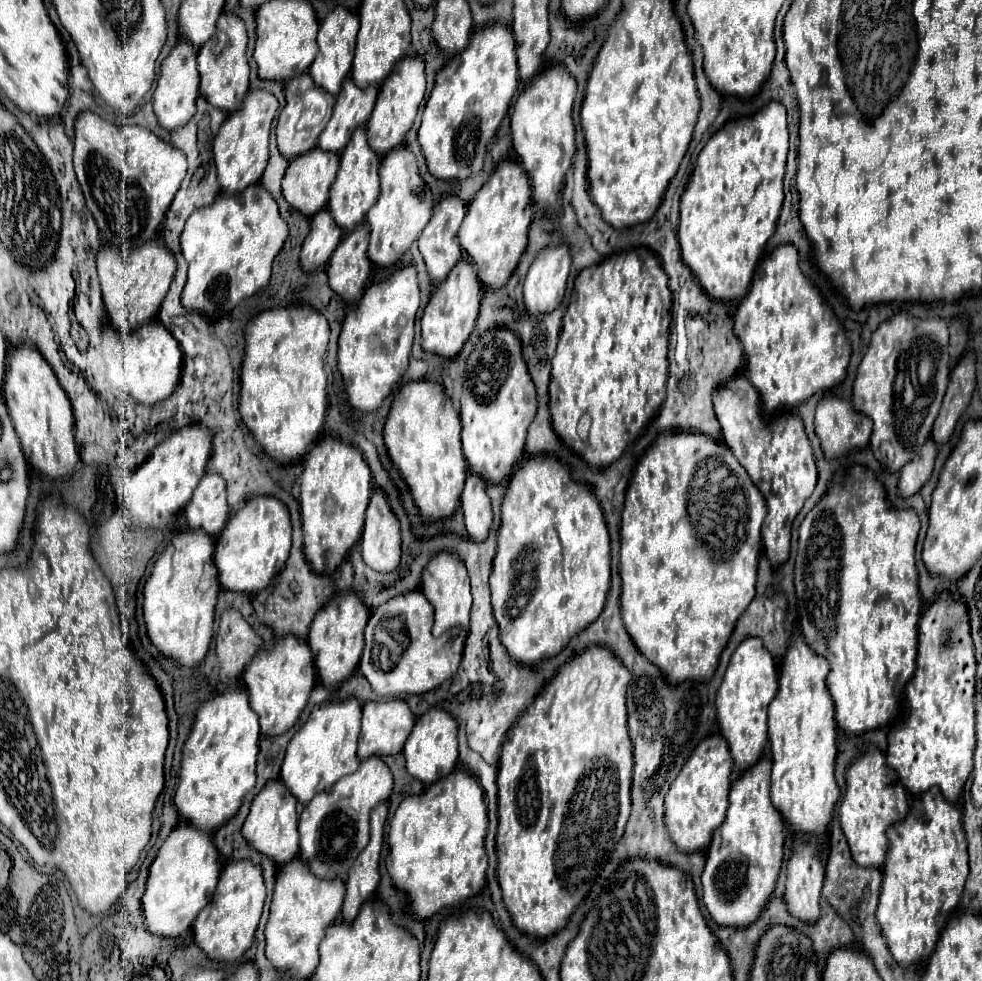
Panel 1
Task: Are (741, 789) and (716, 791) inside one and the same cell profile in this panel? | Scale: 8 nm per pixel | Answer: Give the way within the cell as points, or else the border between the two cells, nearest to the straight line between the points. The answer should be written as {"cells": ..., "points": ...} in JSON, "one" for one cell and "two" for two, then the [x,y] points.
{"cells":"two","points":[[705,852],[711,844],[714,832],[726,819],[729,793],[733,780]]}

